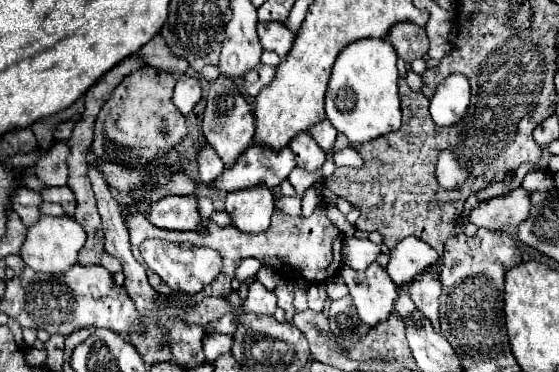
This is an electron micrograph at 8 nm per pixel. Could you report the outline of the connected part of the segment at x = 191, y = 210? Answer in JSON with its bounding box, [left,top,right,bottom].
[148,197,198,231]

